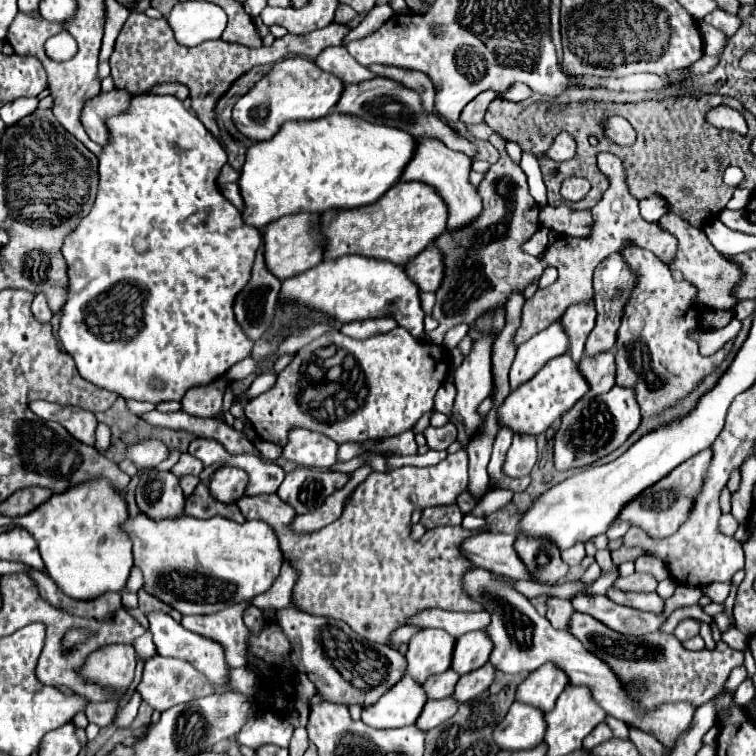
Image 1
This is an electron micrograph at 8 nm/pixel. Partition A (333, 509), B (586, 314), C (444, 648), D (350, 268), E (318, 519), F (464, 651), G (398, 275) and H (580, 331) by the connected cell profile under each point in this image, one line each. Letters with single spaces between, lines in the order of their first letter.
A E
B H
C
D G
F

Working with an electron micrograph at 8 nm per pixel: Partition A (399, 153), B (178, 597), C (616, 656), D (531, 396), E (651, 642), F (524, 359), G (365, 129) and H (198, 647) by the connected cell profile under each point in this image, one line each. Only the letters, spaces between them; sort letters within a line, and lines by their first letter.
A G
B
C E
D
F
H

